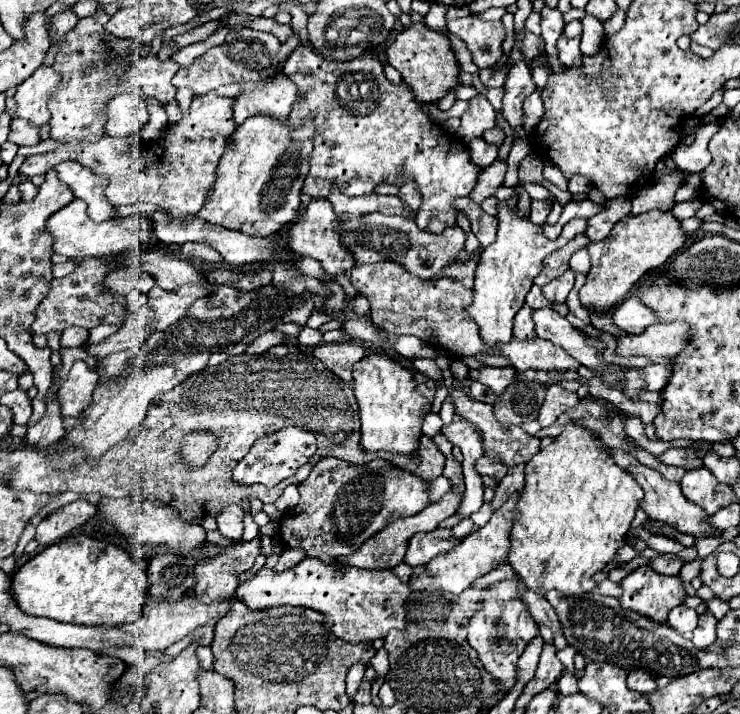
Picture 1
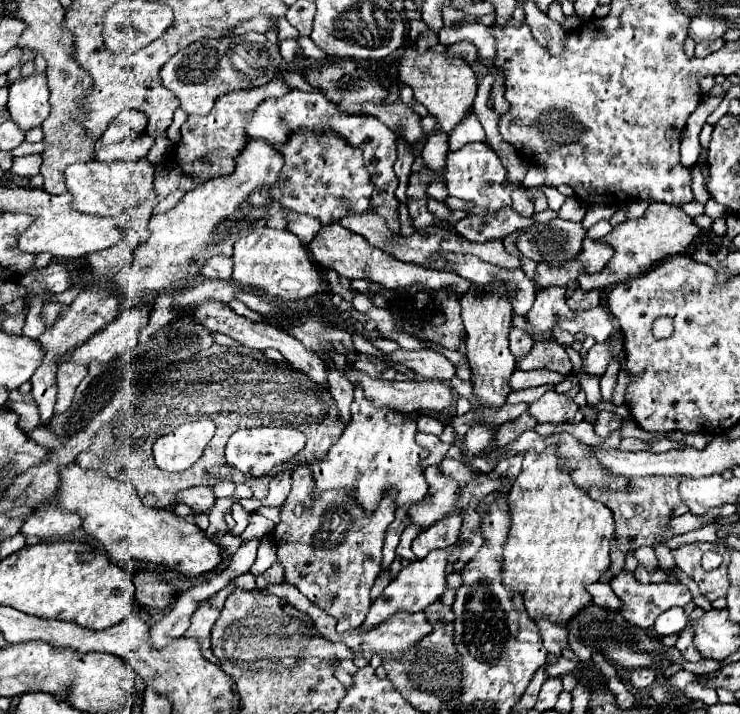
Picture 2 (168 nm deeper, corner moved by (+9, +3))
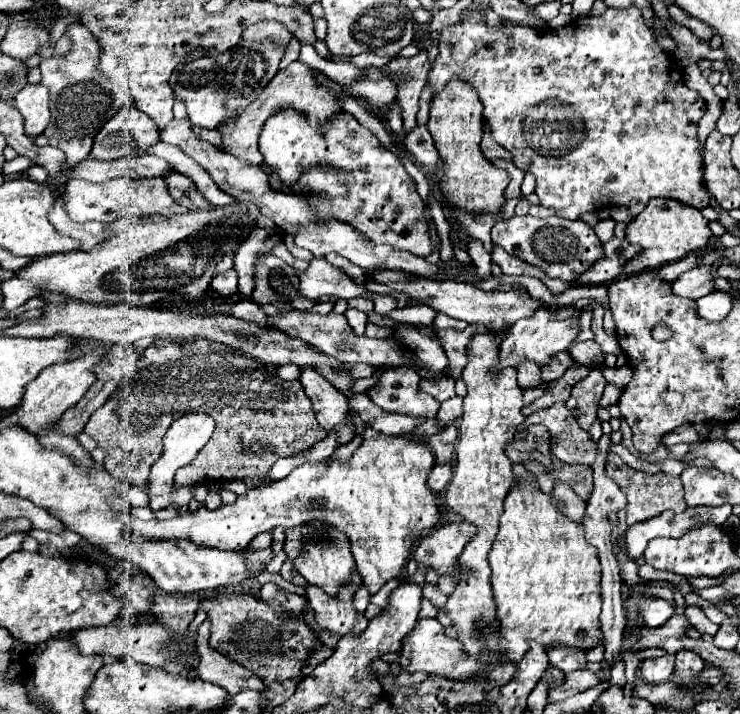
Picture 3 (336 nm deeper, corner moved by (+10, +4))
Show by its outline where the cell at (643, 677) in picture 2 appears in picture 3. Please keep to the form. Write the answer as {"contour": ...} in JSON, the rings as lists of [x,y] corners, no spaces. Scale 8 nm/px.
{"contour":[[[665,654],[661,658],[649,658],[645,662],[641,662],[641,676],[647,680],[647,682],[653,682],[653,684],[663,684],[663,682],[669,682],[671,676],[673,676],[673,666],[675,666],[675,656],[671,654]]]}

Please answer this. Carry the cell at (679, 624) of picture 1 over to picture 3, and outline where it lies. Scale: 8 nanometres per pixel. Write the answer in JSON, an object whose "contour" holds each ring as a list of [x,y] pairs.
{"contour":[[[643,594],[643,600],[641,600],[641,606],[639,606],[639,616],[643,618],[643,622],[647,626],[661,626],[663,622],[667,622],[671,616],[673,616],[673,608],[667,600],[663,598],[655,598],[655,596],[649,596],[649,594]]]}

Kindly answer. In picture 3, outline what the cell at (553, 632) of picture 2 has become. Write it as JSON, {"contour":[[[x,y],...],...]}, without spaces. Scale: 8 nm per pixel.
{"contour":[[[555,646],[555,648],[549,648],[549,664],[567,674],[573,670],[585,670],[587,658],[585,658],[585,652],[579,652],[575,648]]]}

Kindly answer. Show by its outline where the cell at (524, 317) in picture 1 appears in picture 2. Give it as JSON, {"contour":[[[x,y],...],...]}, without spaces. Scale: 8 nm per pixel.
{"contour":[[[512,325],[512,329],[510,329],[510,351],[512,351],[512,355],[516,359],[520,359],[520,357],[524,357],[528,353],[528,349],[532,345],[534,345],[532,337],[524,329],[518,329],[518,327]]]}

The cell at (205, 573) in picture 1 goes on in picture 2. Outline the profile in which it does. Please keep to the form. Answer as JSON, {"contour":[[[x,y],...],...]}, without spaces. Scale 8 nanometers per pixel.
{"contour":[[[210,599],[198,603],[196,611],[192,613],[190,627],[188,627],[186,633],[184,633],[184,637],[196,639],[196,641],[202,645],[204,655],[206,655],[208,659],[212,659],[212,661],[214,661],[214,657],[212,657],[212,651],[208,649],[208,647],[210,647],[210,629],[212,629],[212,625],[214,625],[214,621],[218,619],[218,613],[220,613],[220,609],[214,609],[212,603],[210,603]]]}

